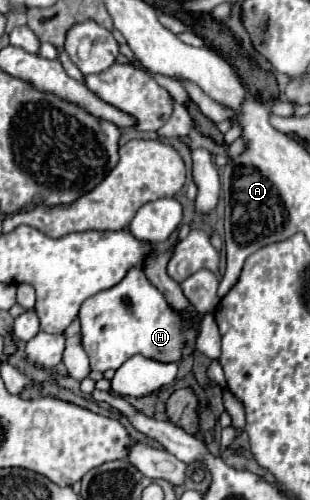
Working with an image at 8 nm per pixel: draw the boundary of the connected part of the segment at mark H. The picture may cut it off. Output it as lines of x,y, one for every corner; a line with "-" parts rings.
129,269
123,281
113,289
97,293
81,305
81,335
91,369
101,373
107,369
117,369
133,355
143,355
161,363
179,363
189,357
195,351
199,325
193,333
181,333
181,321
177,321
177,317
185,317
185,311
173,309
165,295
151,285
141,269

